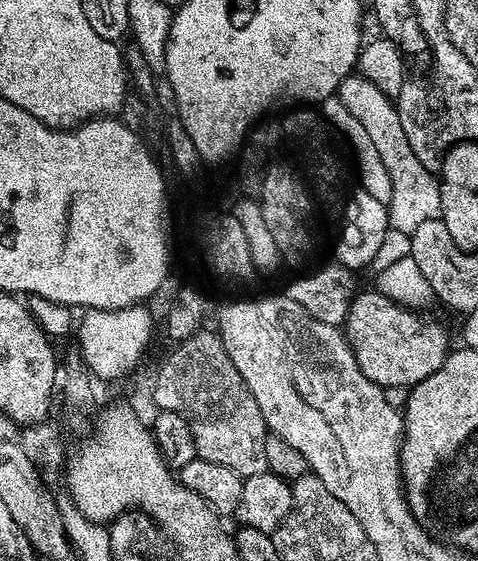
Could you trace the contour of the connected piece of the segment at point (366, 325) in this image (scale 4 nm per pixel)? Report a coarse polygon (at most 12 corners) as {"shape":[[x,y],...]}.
{"shape":[[357,290],[342,330],[362,373],[411,389],[450,354],[438,320]]}

